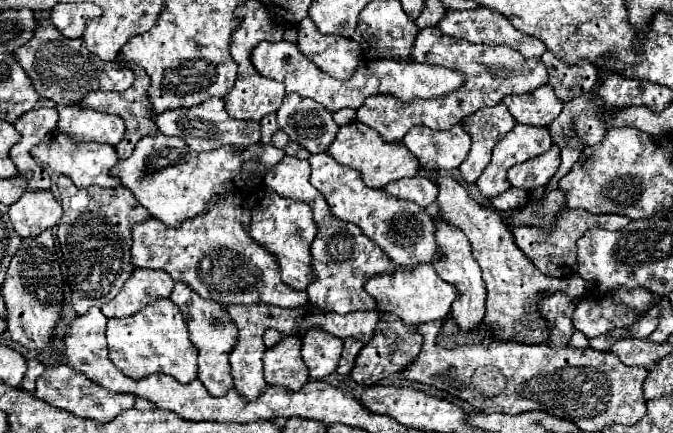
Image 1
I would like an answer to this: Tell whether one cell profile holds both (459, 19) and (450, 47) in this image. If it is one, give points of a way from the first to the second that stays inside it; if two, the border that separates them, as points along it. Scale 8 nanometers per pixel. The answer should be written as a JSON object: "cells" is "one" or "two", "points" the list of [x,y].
{"cells":"two","points":[[437,27],[439,33],[451,36],[452,38],[464,39],[472,44],[506,45],[517,50],[522,56],[531,57]]}

